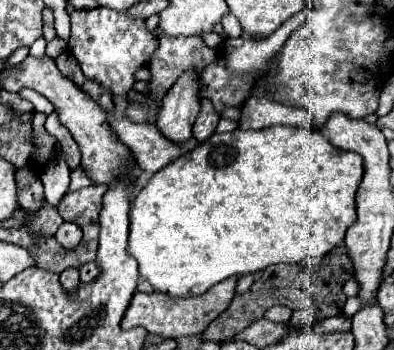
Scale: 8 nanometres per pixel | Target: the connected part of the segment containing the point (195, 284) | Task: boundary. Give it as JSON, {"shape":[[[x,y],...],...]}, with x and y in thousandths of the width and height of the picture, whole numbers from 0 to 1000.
{"shape":[[[675,363],[660,374],[599,369],[584,380],[543,380],[518,409],[503,409],[497,426],[457,443],[452,454],[431,460],[411,477],[391,506],[371,523],[371,534],[335,569],[335,614],[330,614],[330,683],[325,683],[325,723],[350,746],[355,791],[371,797],[396,831],[426,849],[477,849],[477,843],[513,843],[548,809],[589,791],[589,786],[624,786],[680,757],[701,751],[756,751],[792,734],[822,734],[838,711],[848,711],[863,689],[873,689],[878,654],[904,631],[904,546],[919,511],[919,449],[898,431],[868,431],[843,420],[812,380],[792,363]]]}

